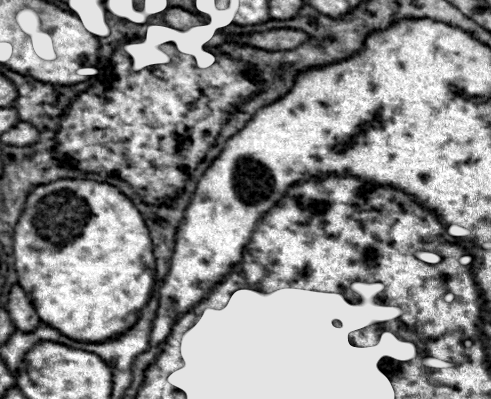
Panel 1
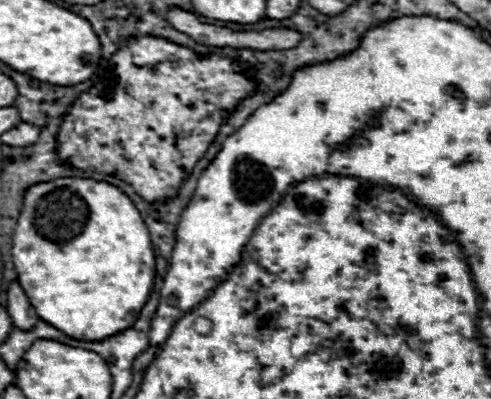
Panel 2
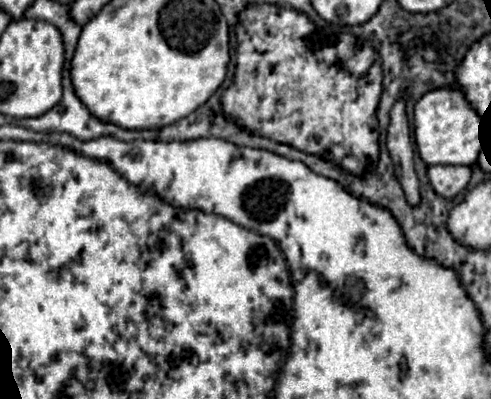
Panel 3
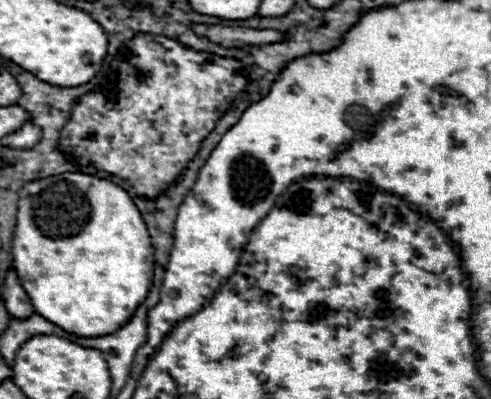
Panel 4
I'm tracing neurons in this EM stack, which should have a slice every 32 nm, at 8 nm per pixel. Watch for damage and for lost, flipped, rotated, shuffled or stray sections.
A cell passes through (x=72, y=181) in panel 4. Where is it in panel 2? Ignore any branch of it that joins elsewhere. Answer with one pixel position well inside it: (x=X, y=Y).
(x=80, y=248)

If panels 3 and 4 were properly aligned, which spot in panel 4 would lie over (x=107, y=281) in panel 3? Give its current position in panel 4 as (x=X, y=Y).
(x=289, y=354)

